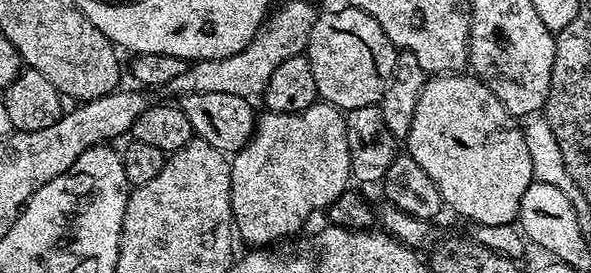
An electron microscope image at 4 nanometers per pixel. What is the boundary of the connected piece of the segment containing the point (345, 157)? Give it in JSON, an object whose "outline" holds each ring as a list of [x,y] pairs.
{"outline":[[[318,103],[307,107],[302,113],[270,113],[262,112],[257,119],[257,127],[253,130],[253,137],[239,152],[231,157],[231,207],[233,208],[233,223],[235,233],[249,244],[249,247],[269,247],[272,241],[281,241],[289,237],[312,213],[325,211],[333,205],[351,185],[351,155],[347,147],[347,127],[345,126],[345,113],[333,105]]]}

